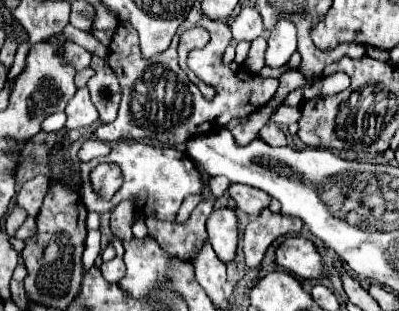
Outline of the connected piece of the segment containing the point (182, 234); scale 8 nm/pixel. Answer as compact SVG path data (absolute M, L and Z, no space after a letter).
M207 187L203 189L203 195L205 195L205 201L199 203L195 207L195 211L191 213L191 217L181 225L147 217L145 223L147 223L149 237L153 237L157 243L161 243L161 247L165 251L169 251L177 257L187 257L187 259L193 257L193 253L201 247L201 243L207 237L205 221L207 221L209 213L213 211L213 203L215 203L215 199L209 195Z

